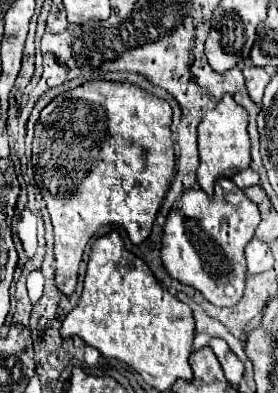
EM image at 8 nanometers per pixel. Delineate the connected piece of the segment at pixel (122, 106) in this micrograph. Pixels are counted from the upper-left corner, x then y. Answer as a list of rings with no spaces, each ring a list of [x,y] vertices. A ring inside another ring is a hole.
[[[89,80],[49,102],[35,124],[33,172],[55,228],[55,282],[69,296],[87,240],[107,224],[125,228],[133,244],[151,234],[175,176],[171,106],[129,82]]]

